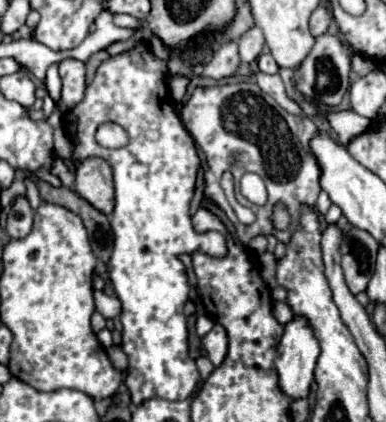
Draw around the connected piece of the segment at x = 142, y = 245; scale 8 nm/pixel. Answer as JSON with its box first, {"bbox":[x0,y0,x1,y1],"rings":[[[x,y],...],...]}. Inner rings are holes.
{"bbox":[63,48,227,404],"rings":[[[149,48],[133,50],[111,56],[97,68],[85,98],[65,114],[63,128],[73,140],[75,160],[99,156],[113,168],[115,208],[109,216],[113,252],[107,272],[123,304],[121,348],[129,358],[124,382],[131,402],[141,404],[155,396],[185,400],[195,390],[199,370],[189,358],[187,318],[183,314],[189,284],[185,266],[177,256],[197,248],[211,254],[211,244],[217,244],[217,256],[225,256],[227,248],[221,234],[197,234],[191,226],[189,200],[195,192],[199,156],[193,138],[167,102],[171,98],[165,84],[167,62],[147,52]],[[103,122],[121,124],[129,134],[129,144],[119,150],[99,146],[93,134]]]}

